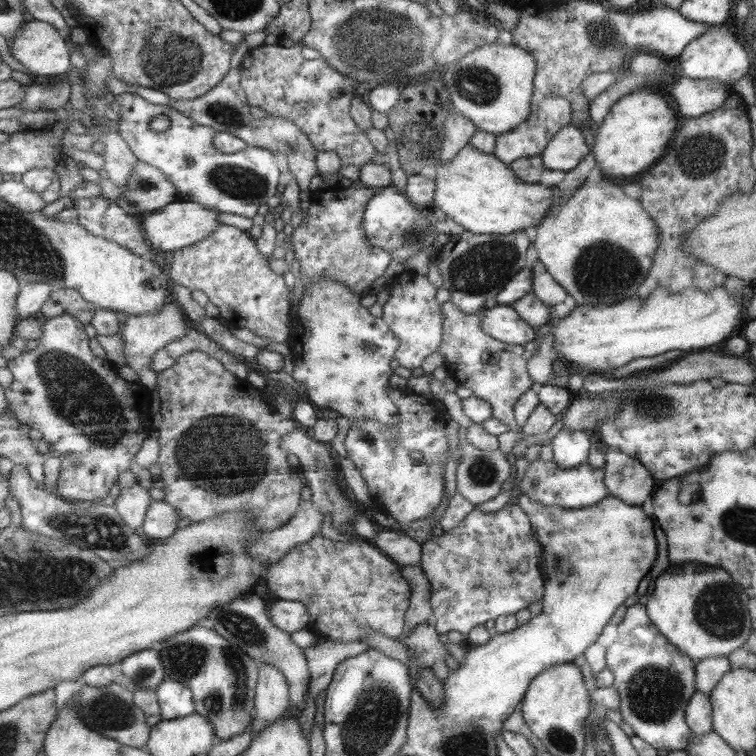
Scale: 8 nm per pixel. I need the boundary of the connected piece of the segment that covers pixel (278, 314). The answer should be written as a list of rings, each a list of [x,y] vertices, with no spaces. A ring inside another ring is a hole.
[[[230,224],[220,225],[210,237],[173,253],[173,265],[170,276],[175,283],[184,284],[192,290],[202,290],[210,297],[210,303],[218,306],[233,328],[250,328],[260,336],[266,336],[273,342],[287,342],[291,339],[290,314],[292,314],[292,292],[286,284],[285,274],[272,270],[271,258],[262,253],[259,239],[252,238],[250,231],[242,230]]]

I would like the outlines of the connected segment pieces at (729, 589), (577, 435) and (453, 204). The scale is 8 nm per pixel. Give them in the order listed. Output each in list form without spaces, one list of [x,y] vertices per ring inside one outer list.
[[[699,562],[670,564],[655,578],[653,594],[646,604],[647,614],[656,628],[682,653],[696,662],[708,657],[730,656],[734,650],[744,646],[753,631],[748,613],[751,596],[744,587],[734,581],[728,571]]]
[[[560,430],[551,440],[553,460],[560,469],[572,469],[588,463],[592,435],[582,430]]]
[[[466,145],[448,163],[437,164],[438,194],[434,207],[474,234],[510,234],[538,225],[556,198],[553,187],[522,182],[494,153]]]

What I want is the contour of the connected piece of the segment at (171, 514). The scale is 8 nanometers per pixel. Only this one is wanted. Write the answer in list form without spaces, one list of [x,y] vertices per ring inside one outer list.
[[[153,500],[147,516],[143,533],[152,542],[175,536],[182,517],[171,503],[158,500]]]

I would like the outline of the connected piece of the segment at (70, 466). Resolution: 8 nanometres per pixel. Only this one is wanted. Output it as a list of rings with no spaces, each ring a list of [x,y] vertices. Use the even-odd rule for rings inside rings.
[[[64,314],[43,321],[45,333],[39,346],[10,361],[9,368],[15,380],[6,395],[16,416],[41,431],[52,448],[63,453],[64,466],[58,483],[58,494],[72,502],[100,502],[110,496],[120,476],[131,471],[134,457],[142,450],[154,430],[152,396],[155,396],[156,390],[140,381],[129,382],[120,376],[114,361],[96,356],[90,346],[92,338],[86,332],[86,324],[77,316]]]

